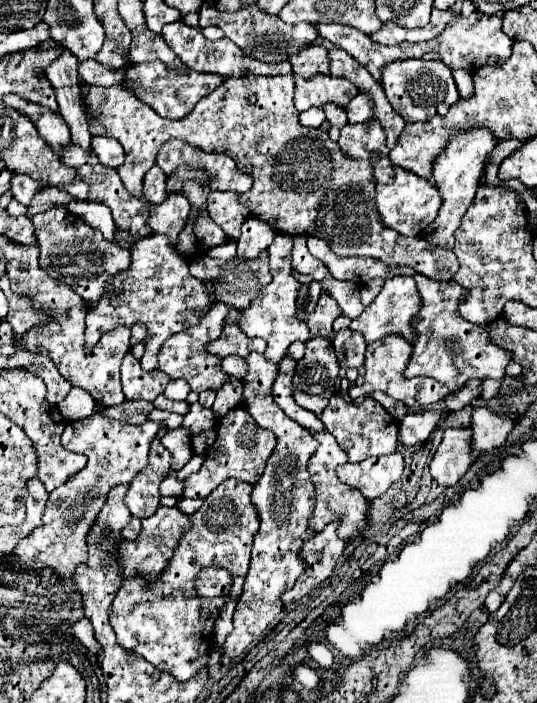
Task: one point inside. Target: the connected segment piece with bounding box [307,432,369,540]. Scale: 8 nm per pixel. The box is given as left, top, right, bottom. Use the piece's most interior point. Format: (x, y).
(333, 499)

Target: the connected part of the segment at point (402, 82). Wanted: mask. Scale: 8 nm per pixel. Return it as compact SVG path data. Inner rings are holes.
M415 58L395 60L383 68L381 86L387 94L389 104L397 114L403 116L405 122L427 122L431 116L445 116L451 104L459 100L451 70L443 62L427 62Z

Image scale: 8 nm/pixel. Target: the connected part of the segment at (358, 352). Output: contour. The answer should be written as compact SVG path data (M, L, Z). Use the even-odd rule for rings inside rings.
M343 328L333 338L333 348L341 368L359 368L365 360L365 340L359 332Z

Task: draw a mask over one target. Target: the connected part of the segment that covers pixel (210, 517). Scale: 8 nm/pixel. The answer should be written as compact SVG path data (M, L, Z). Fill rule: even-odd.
M225 480L223 484L219 484L205 498L203 506L193 516L189 516L191 528L179 538L173 558L163 570L163 576L159 576L155 584L143 584L143 578L139 576L125 578L115 596L111 616L111 624L121 648L143 656L155 668L173 674L181 682L187 682L191 676L195 676L195 672L207 666L209 650L213 646L215 620L219 618L221 606L229 600L229 596L199 598L193 584L201 566L227 568L233 576L247 574L253 536L259 530L259 516L255 506L251 504L251 490L251 484L237 480ZM149 590L153 590L161 598L173 598L171 620L169 616L163 620L163 610L155 608L155 604L141 602L145 600Z

